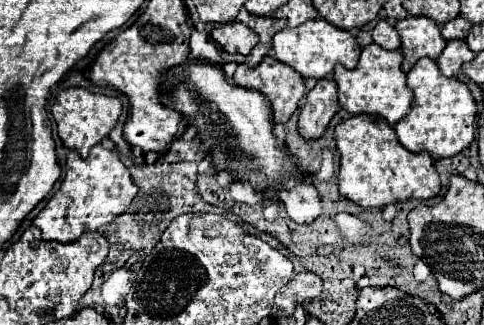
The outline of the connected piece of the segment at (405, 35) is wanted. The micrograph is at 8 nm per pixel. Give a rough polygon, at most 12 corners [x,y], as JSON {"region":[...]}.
{"region":[[408,17],[394,27],[404,73],[422,57],[438,59],[446,45],[438,23]]}

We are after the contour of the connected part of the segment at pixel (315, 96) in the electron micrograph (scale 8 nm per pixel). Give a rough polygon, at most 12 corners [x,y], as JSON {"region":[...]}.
{"region":[[320,79],[298,117],[306,139],[318,139],[338,111],[336,83]]}

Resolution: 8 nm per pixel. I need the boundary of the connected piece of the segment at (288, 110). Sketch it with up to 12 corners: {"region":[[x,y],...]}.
{"region":[[270,55],[232,81],[264,93],[286,123],[306,93],[298,71]]}

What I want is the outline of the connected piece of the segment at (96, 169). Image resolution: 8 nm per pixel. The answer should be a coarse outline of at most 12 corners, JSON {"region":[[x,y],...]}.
{"region":[[70,151],[60,189],[32,223],[72,243],[136,193],[114,151]]}

